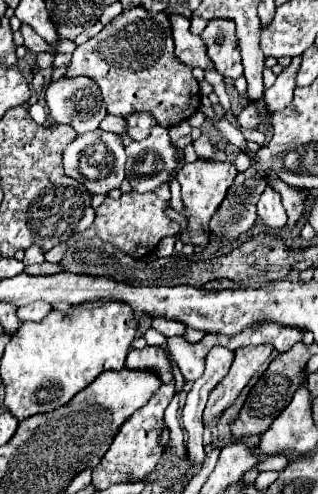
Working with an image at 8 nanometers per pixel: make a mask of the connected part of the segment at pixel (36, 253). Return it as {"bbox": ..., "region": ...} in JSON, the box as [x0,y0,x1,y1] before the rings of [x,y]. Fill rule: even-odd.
{"bbox":[24,246,44,266],"region":[[[30,246],[26,250],[26,256],[24,256],[24,264],[30,266],[30,264],[42,264],[44,262],[44,250],[40,246]]]}

